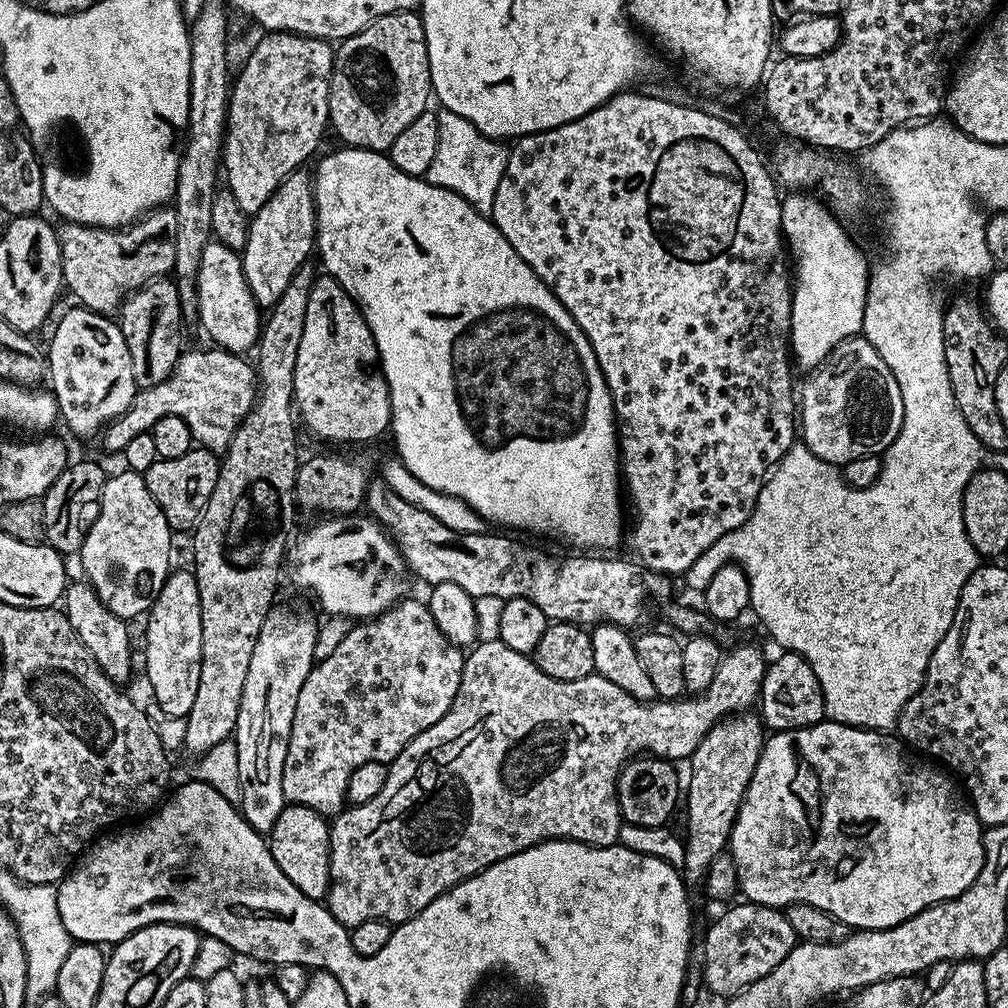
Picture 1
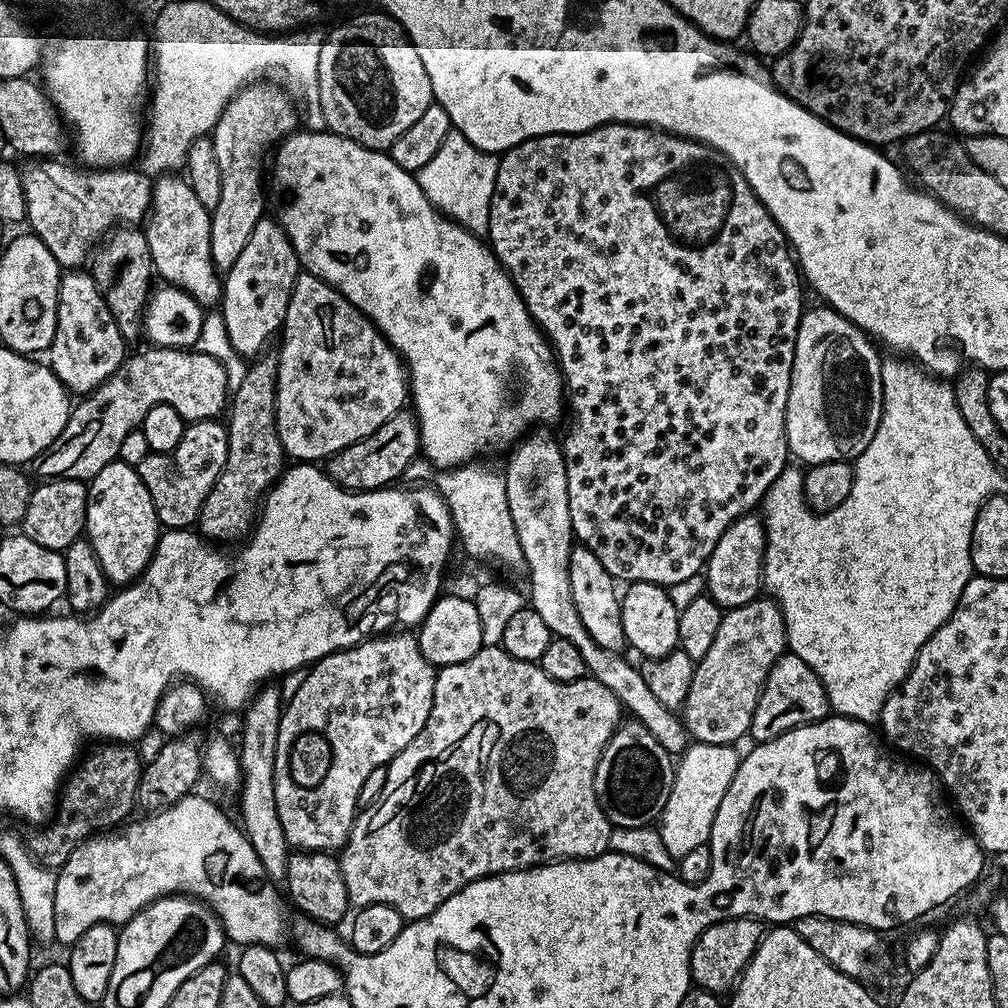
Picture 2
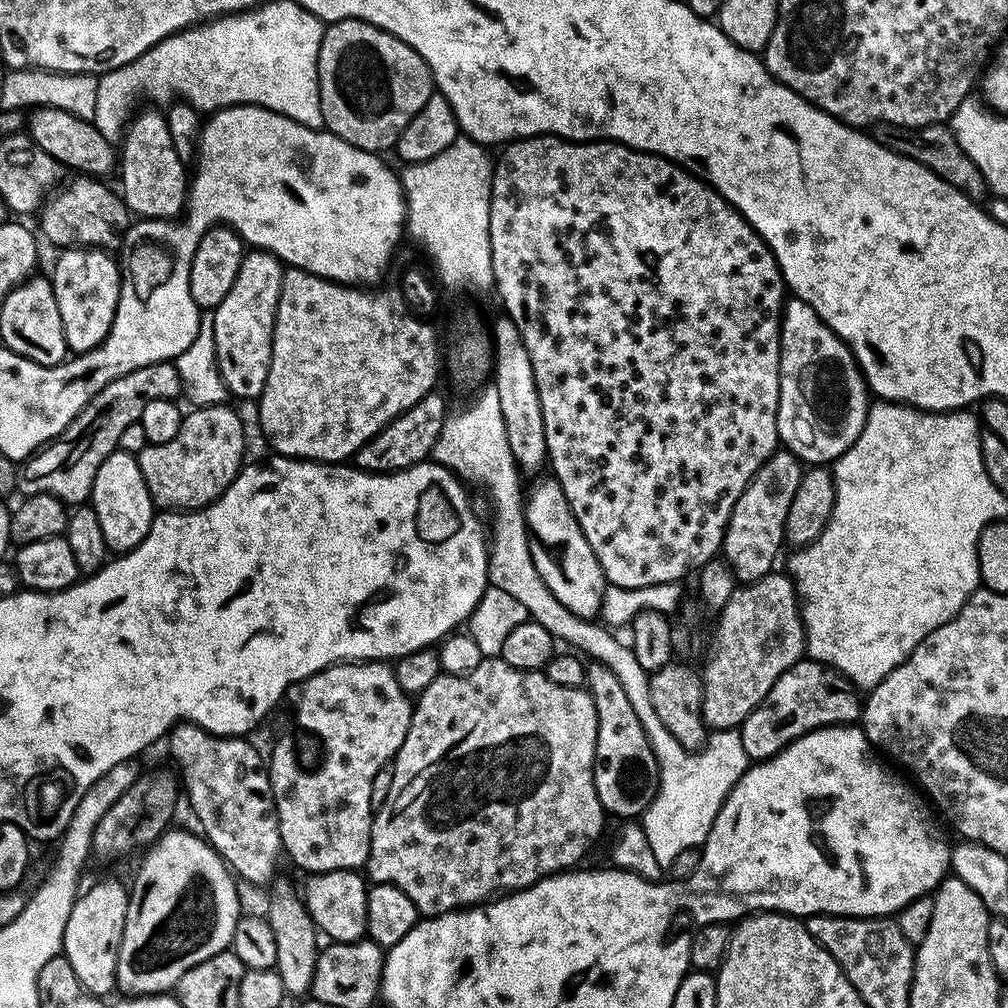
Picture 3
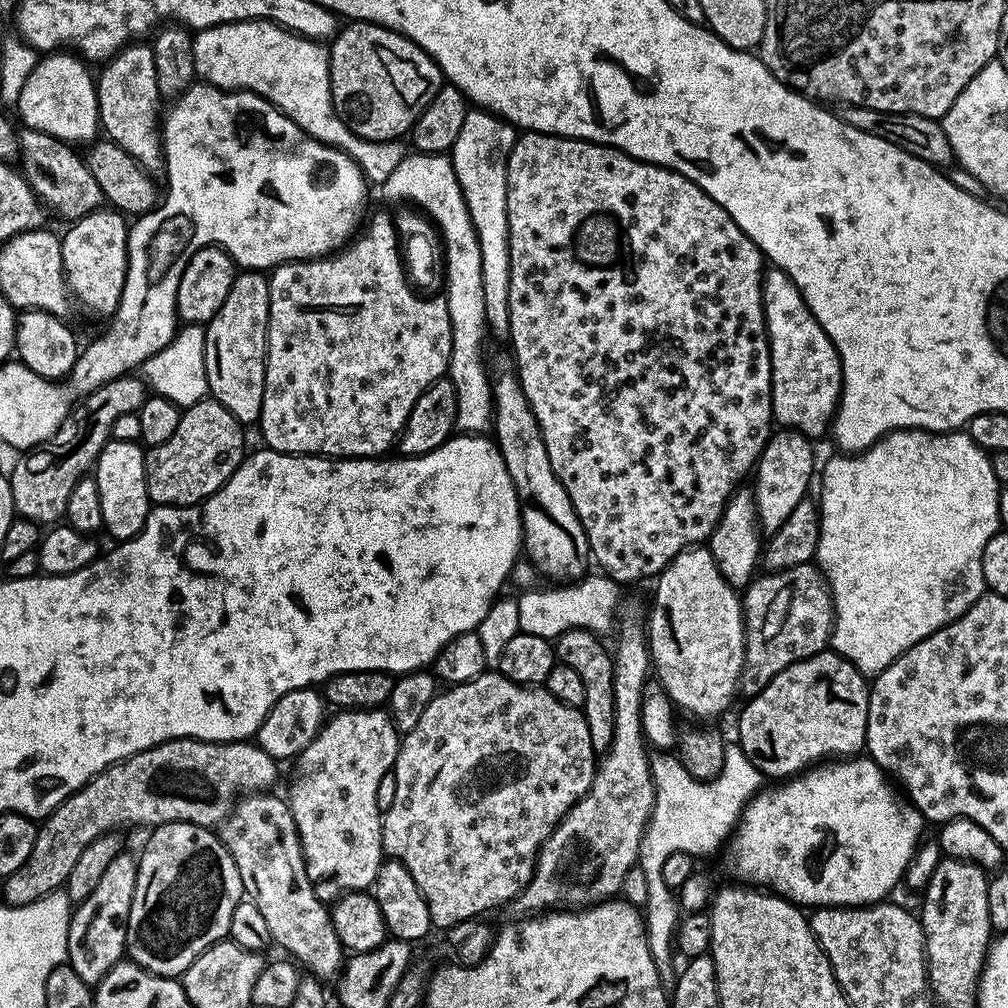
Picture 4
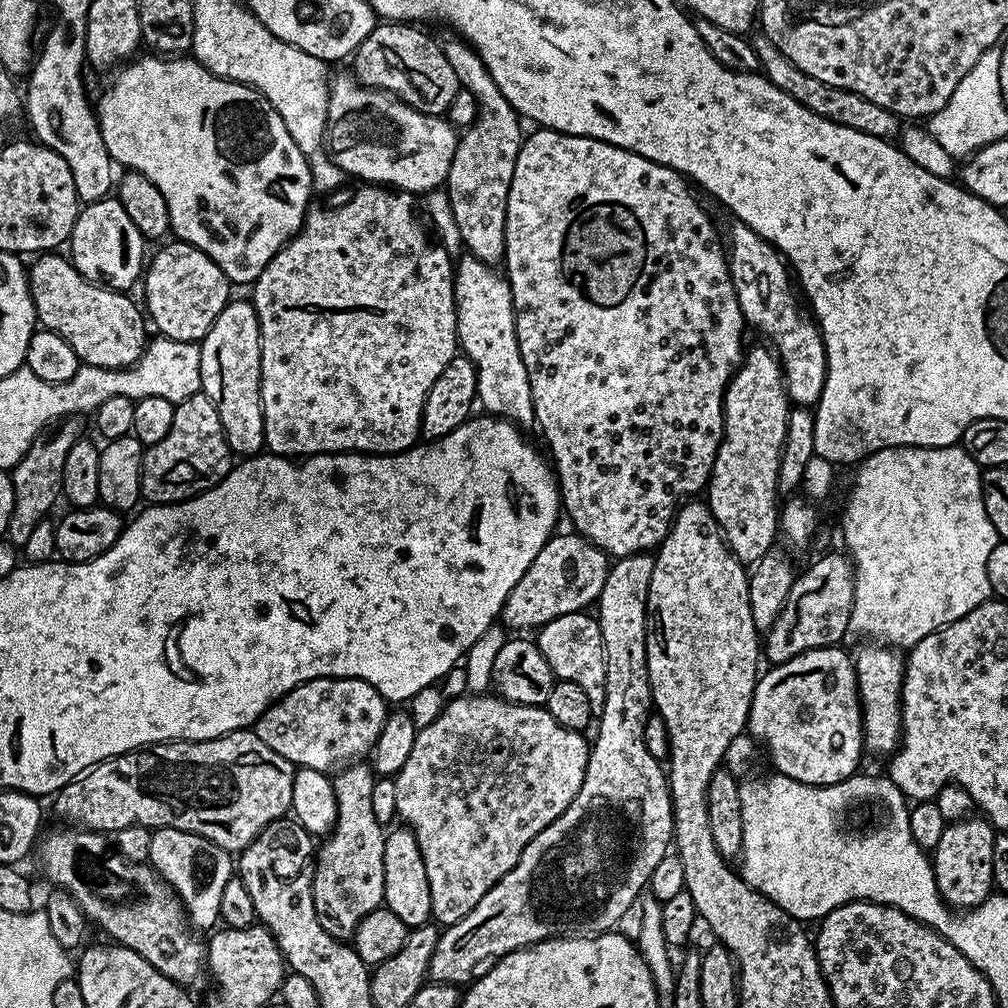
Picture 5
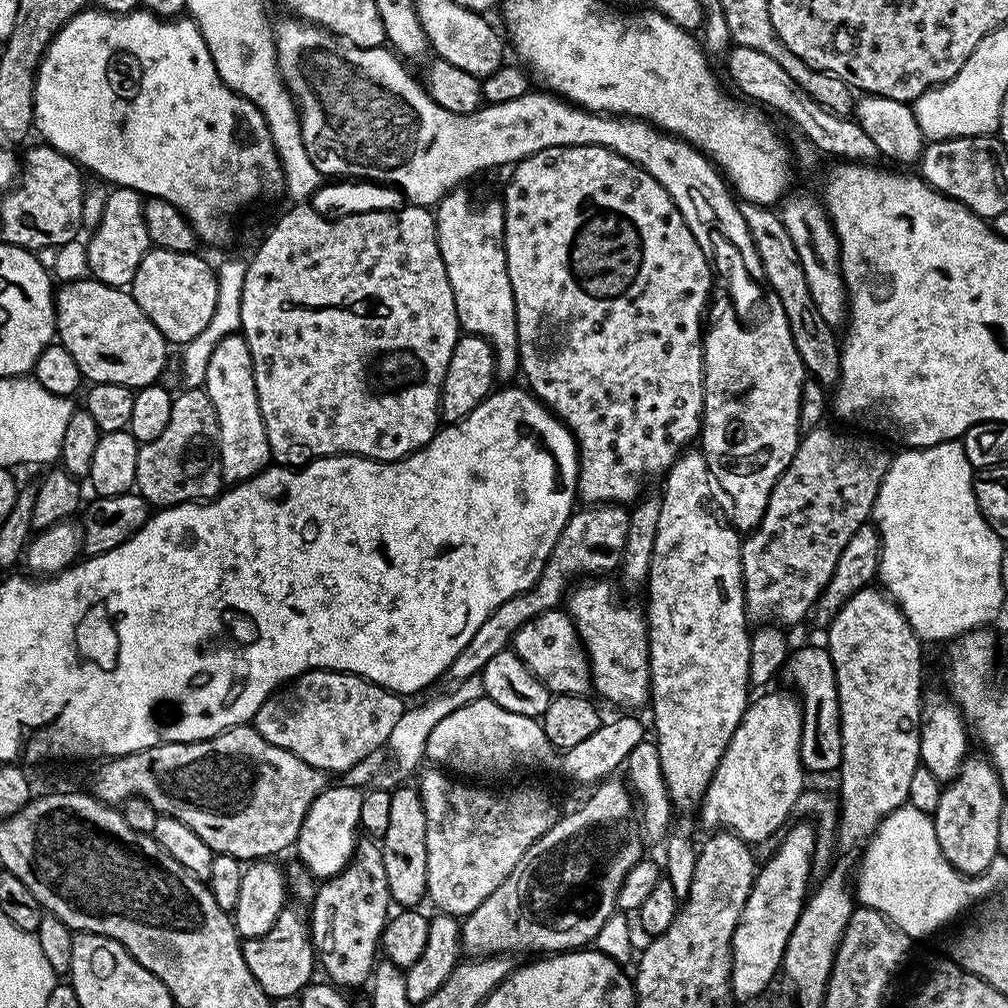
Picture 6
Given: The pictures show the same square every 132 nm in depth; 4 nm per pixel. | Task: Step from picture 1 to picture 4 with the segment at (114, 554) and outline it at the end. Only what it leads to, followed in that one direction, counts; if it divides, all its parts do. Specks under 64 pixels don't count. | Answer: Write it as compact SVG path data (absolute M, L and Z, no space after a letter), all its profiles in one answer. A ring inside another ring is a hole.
M109 439L98 454L94 465L94 479L98 486L98 498L102 502L103 531L113 536L113 541L129 540L142 530L150 511L146 470L145 449L135 440L122 442Z

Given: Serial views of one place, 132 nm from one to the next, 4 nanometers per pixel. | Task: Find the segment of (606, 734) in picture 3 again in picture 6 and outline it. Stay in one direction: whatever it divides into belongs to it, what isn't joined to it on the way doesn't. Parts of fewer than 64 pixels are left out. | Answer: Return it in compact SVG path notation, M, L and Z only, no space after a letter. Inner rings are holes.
M551 608L549 612L540 612L517 630L510 641L510 648L518 658L522 658L522 662L526 662L529 670L548 687L549 692L557 696L588 696L593 691L588 654L580 642L576 623L567 611Z

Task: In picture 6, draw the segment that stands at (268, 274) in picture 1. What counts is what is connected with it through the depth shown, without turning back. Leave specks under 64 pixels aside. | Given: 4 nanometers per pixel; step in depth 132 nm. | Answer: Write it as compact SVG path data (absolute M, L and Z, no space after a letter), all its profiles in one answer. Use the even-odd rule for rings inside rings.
M243 335L227 336L214 346L214 354L210 354L210 366L206 366L206 378L204 379L204 391L208 393L210 402L214 402L216 411L216 425L220 427L218 447L220 449L220 475L229 485L241 484L252 476L263 472L270 464L268 439L262 422L262 414L258 406L258 394L254 386L254 370L250 358L250 346Z

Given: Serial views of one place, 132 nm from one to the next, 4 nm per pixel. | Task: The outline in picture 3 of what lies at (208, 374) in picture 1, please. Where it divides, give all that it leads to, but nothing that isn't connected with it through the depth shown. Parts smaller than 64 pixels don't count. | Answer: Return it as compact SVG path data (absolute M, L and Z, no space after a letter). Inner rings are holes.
M175 363L142 366L114 382L110 382L66 426L61 436L44 445L17 467L16 487L24 496L50 494L68 506L80 506L91 497L94 474L98 466L120 447L122 430L139 421L146 402L176 400L182 392Z

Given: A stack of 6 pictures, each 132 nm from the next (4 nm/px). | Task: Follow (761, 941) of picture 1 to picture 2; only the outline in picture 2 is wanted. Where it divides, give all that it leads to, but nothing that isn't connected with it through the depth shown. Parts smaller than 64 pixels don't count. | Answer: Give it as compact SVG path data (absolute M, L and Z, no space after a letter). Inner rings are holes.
M733 916L730 920L723 920L703 929L692 948L692 957L688 963L692 971L691 983L706 992L731 993L754 950L758 950L765 931L765 925L751 916Z

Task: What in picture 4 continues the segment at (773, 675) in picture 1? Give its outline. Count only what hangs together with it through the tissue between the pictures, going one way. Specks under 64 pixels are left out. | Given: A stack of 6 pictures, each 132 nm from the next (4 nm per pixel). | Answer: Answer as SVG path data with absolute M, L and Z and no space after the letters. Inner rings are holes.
M825 650L805 660L794 662L790 666L786 666L786 670L782 670L782 674L778 674L773 678L758 695L751 697L751 699L747 701L748 705L741 710L740 737L738 737L740 748L746 754L746 758L750 758L750 762L761 774L765 777L780 776L776 778L791 778L813 766L819 765L821 762L827 761L829 758L851 758L864 748L866 722L868 721L869 687L870 684L866 679L865 673L859 672L849 660L844 656L839 656L835 650Z

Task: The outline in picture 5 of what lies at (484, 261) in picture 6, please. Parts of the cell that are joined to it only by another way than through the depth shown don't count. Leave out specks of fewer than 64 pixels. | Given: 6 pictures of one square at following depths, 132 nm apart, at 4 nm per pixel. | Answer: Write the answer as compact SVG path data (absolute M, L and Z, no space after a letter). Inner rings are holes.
M464 254L454 268L454 295L456 298L456 343L459 351L470 358L476 371L476 400L485 413L493 418L509 420L511 424L528 430L536 424L534 394L530 394L530 374L526 374L526 362L522 362L522 350L518 350L516 333L516 307L512 305L512 291L508 277L496 272L491 265L478 257Z

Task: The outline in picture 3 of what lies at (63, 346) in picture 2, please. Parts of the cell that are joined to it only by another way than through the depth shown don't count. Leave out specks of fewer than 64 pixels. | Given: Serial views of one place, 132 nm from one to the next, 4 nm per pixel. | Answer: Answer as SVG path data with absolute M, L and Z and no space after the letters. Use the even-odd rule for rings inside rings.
M65 247L61 251L56 265L50 271L54 298L58 298L58 314L62 314L62 330L66 334L68 351L72 354L94 350L110 334L110 326L114 322L114 314L118 306L120 293L120 266L117 257L111 251L95 247Z

